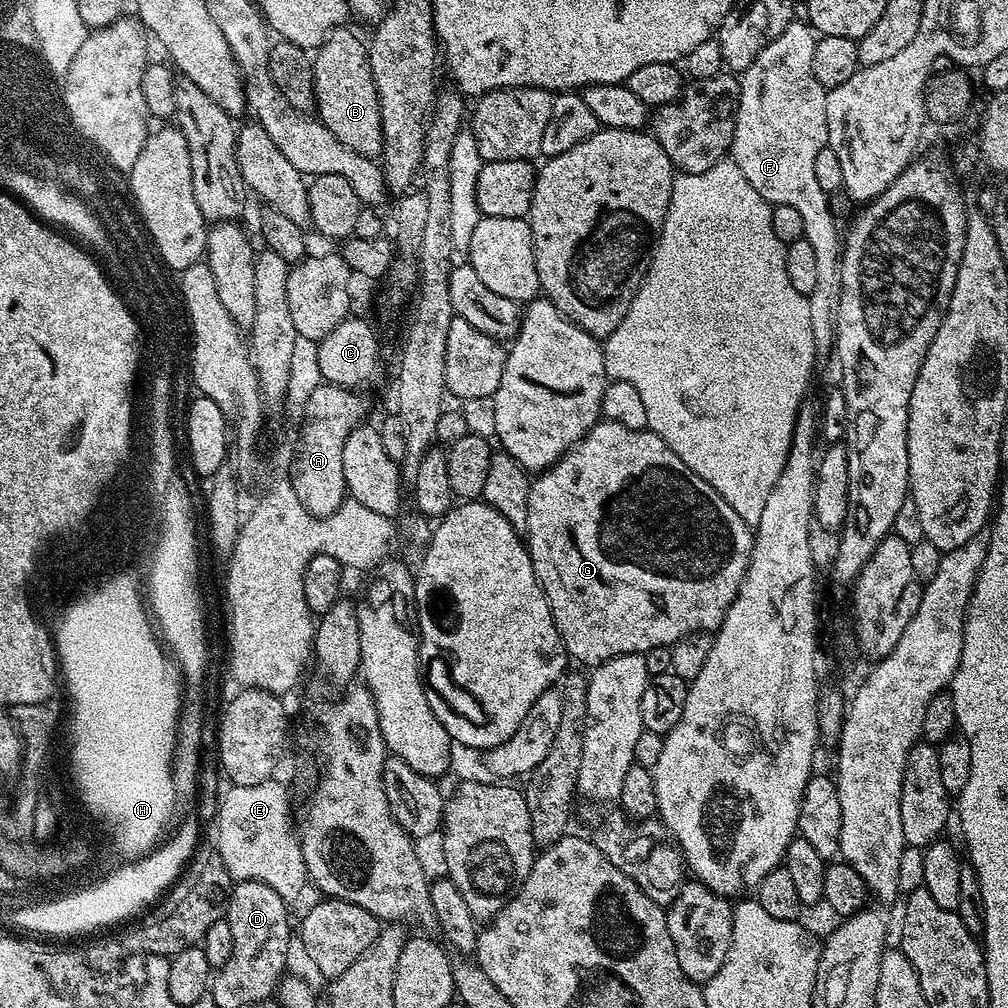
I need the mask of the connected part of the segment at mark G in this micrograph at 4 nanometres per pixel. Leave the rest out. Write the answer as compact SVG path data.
M601 419L557 464L539 473L531 481L531 486L526 514L528 557L532 559L534 574L548 600L556 628L560 631L560 642L573 661L581 660L587 666L595 666L623 652L643 654L651 648L671 646L691 632L712 634L720 627L748 569L754 532L746 521L734 514L734 506L719 496L714 486L698 478L698 474L694 474L694 470L690 470L690 466L686 466L686 462L682 462L682 458L678 458L678 454L674 454L674 450L670 450L662 438L658 438L658 434L647 430L626 430L626 426L618 426L618 422Z

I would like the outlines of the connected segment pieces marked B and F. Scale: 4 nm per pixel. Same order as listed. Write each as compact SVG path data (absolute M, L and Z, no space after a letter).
M348 26L333 28L324 43L315 49L312 69L315 111L319 120L330 130L330 134L334 134L334 138L338 138L338 142L350 146L350 150L363 156L379 157L384 144L382 118L365 41L360 41Z
M793 19L791 24L770 42L750 62L748 69L739 77L740 105L736 115L736 129L732 139L730 158L746 174L746 182L762 194L762 198L775 206L794 206L798 214L802 214L804 235L807 239L818 242L814 250L818 269L818 282L812 293L807 296L810 306L810 330L814 334L817 349L831 349L834 344L834 325L836 311L840 301L840 253L842 251L842 228L838 225L838 217L831 212L828 205L828 195L818 186L818 177L814 174L814 161L818 158L818 150L828 147L828 123L826 122L827 91L814 78L814 46L818 33L811 24L803 19Z

